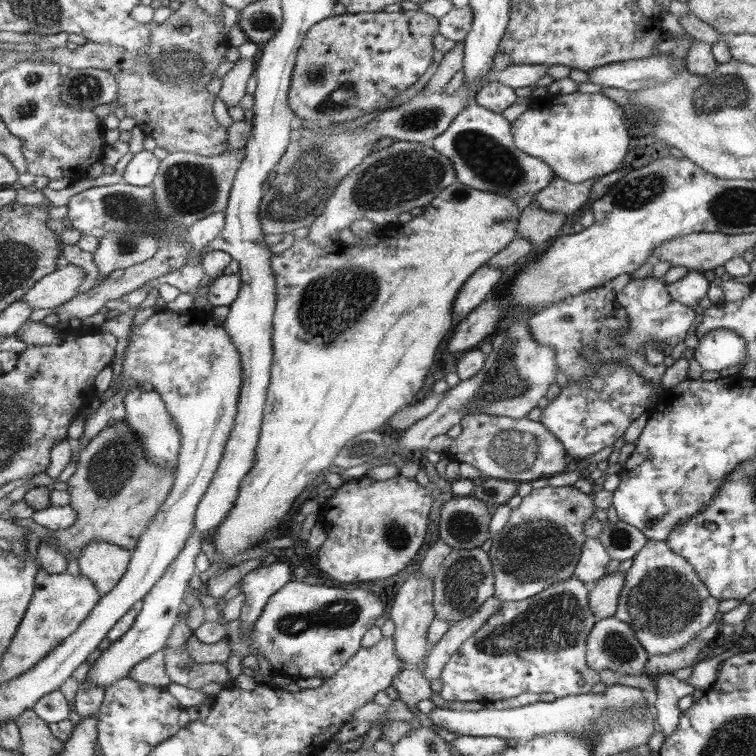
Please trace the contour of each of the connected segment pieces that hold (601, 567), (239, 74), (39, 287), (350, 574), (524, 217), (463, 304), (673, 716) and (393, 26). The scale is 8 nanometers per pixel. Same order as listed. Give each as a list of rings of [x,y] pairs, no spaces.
[[[587,537],[581,550],[580,562],[577,564],[576,577],[591,586],[605,575],[605,569],[610,561],[606,547],[594,537]]]
[[[238,59],[222,77],[222,89],[217,95],[227,107],[238,106],[246,94],[247,82],[255,69],[255,59]]]
[[[68,264],[49,275],[43,276],[21,300],[24,300],[30,308],[57,308],[60,304],[68,302],[78,291],[78,287],[86,279],[86,270]]]
[[[397,475],[390,480],[375,481],[364,476],[346,481],[336,492],[320,505],[314,519],[321,521],[327,534],[326,541],[319,546],[315,566],[338,582],[369,582],[384,580],[404,570],[424,544],[428,532],[428,516],[432,510],[432,492],[420,486],[415,478]]]
[[[532,202],[523,209],[518,219],[517,237],[530,240],[532,245],[538,248],[546,242],[552,242],[552,238],[558,234],[564,222],[565,214],[539,209],[538,205]]]
[[[488,264],[481,266],[464,282],[458,296],[454,298],[452,313],[460,318],[466,317],[470,312],[480,307],[486,296],[494,290],[504,274],[504,267],[494,268]]]
[[[672,673],[656,676],[655,722],[657,728],[664,731],[664,738],[678,728],[681,710],[678,701],[690,694],[700,694],[703,691],[694,688],[692,684],[678,680]]]
[[[401,10],[399,12],[392,12],[387,14],[386,12],[364,12],[361,14],[342,14],[341,16],[333,15],[330,19],[324,20],[322,23],[316,24],[310,28],[310,31],[305,37],[304,43],[297,52],[296,64],[294,64],[294,70],[292,72],[291,92],[289,96],[289,106],[291,110],[296,114],[296,120],[306,121],[310,123],[342,123],[345,120],[354,120],[358,116],[362,116],[364,113],[369,113],[374,110],[383,110],[390,105],[392,99],[395,96],[400,95],[408,87],[414,85],[414,83],[422,76],[430,63],[433,61],[434,44],[433,35],[440,32],[440,20],[434,16],[430,16],[429,13],[424,13],[421,10]]]

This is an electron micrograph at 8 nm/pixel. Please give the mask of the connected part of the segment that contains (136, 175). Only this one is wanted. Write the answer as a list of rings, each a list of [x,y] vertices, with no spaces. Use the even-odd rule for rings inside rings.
[[[146,149],[136,153],[124,170],[122,182],[138,187],[151,186],[158,174],[160,161],[152,151]]]

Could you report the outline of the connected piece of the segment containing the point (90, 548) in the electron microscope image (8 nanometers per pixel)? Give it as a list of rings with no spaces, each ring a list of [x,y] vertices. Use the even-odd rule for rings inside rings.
[[[105,540],[90,541],[86,547],[82,547],[77,558],[81,578],[90,578],[99,588],[100,596],[106,595],[117,587],[128,571],[132,554],[130,549]]]

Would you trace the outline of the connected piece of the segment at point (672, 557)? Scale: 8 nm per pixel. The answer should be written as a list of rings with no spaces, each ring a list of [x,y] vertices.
[[[647,540],[646,544],[642,547],[640,552],[636,553],[633,558],[632,566],[630,570],[623,574],[623,588],[620,591],[620,598],[618,599],[618,608],[614,617],[618,617],[618,620],[626,621],[636,632],[637,639],[641,641],[642,647],[646,649],[646,652],[650,655],[669,655],[670,653],[677,651],[678,649],[686,646],[696,638],[700,630],[704,630],[709,624],[712,624],[716,620],[716,614],[718,614],[718,605],[720,600],[714,598],[708,590],[708,586],[697,576],[696,570],[689,564],[689,561],[685,559],[681,554],[675,553],[673,549],[669,547],[665,541]]]

